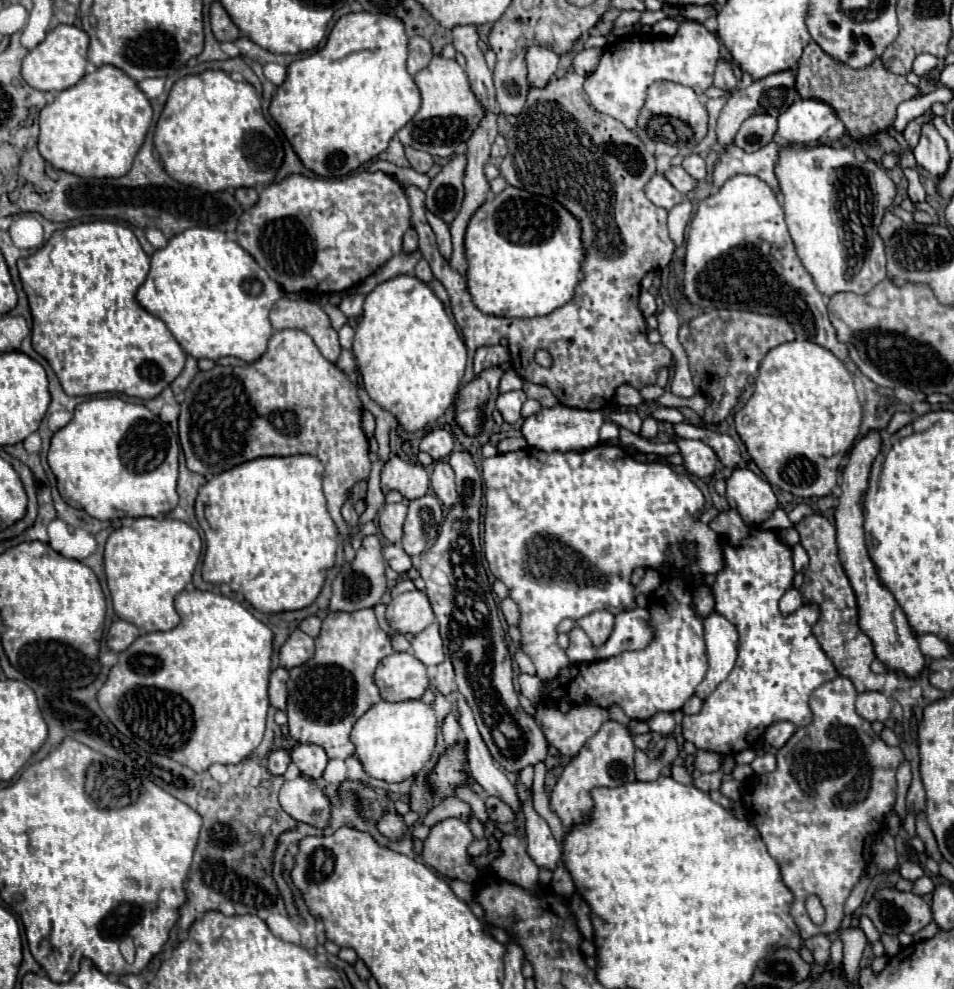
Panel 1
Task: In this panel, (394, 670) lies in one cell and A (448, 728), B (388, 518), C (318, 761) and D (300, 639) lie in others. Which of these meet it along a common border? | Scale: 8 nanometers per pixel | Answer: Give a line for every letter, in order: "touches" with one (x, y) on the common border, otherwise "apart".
A: apart
B: apart
C: apart
D: apart

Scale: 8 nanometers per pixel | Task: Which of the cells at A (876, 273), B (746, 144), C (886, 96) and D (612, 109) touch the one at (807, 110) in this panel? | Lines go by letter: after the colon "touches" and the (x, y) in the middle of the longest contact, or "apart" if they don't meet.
A: touches (798, 144)
B: touches (776, 128)
C: touches (824, 102)
D: apart

